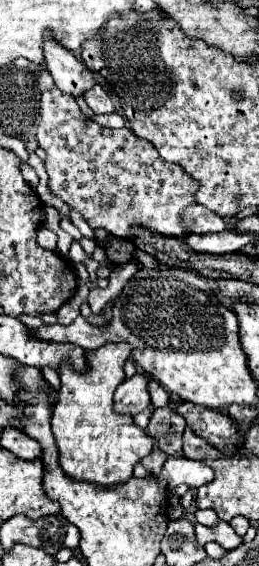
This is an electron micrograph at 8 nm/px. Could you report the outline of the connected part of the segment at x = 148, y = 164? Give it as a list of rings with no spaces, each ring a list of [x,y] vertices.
[[[44,65],[38,67],[36,75],[38,75],[36,83],[40,91],[40,123],[36,129],[36,137],[38,137],[38,145],[46,151],[46,171],[48,171],[50,193],[62,199],[72,211],[80,213],[94,231],[104,229],[110,235],[132,239],[132,229],[144,227],[164,237],[184,239],[186,233],[184,233],[182,213],[186,207],[196,203],[198,183],[190,175],[186,175],[184,169],[178,167],[176,163],[162,161],[162,157],[156,153],[156,147],[146,139],[138,139],[130,129],[126,127],[108,129],[88,119],[80,111],[76,99],[62,93],[54,85]]]

